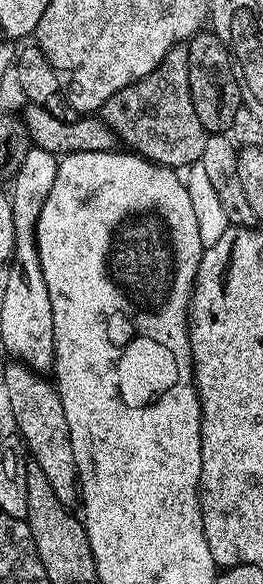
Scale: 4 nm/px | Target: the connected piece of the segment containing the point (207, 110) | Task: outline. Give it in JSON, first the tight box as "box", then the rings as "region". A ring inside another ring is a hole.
{"box":[187,29,242,134],"region":[[[204,29],[187,42],[189,53],[189,91],[193,109],[208,134],[226,134],[234,114],[242,106],[242,86],[228,44],[215,32]]]}

